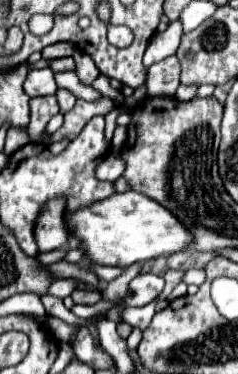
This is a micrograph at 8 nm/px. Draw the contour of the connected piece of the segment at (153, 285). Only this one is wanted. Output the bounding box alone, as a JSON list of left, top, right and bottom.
[123,274,165,306]

